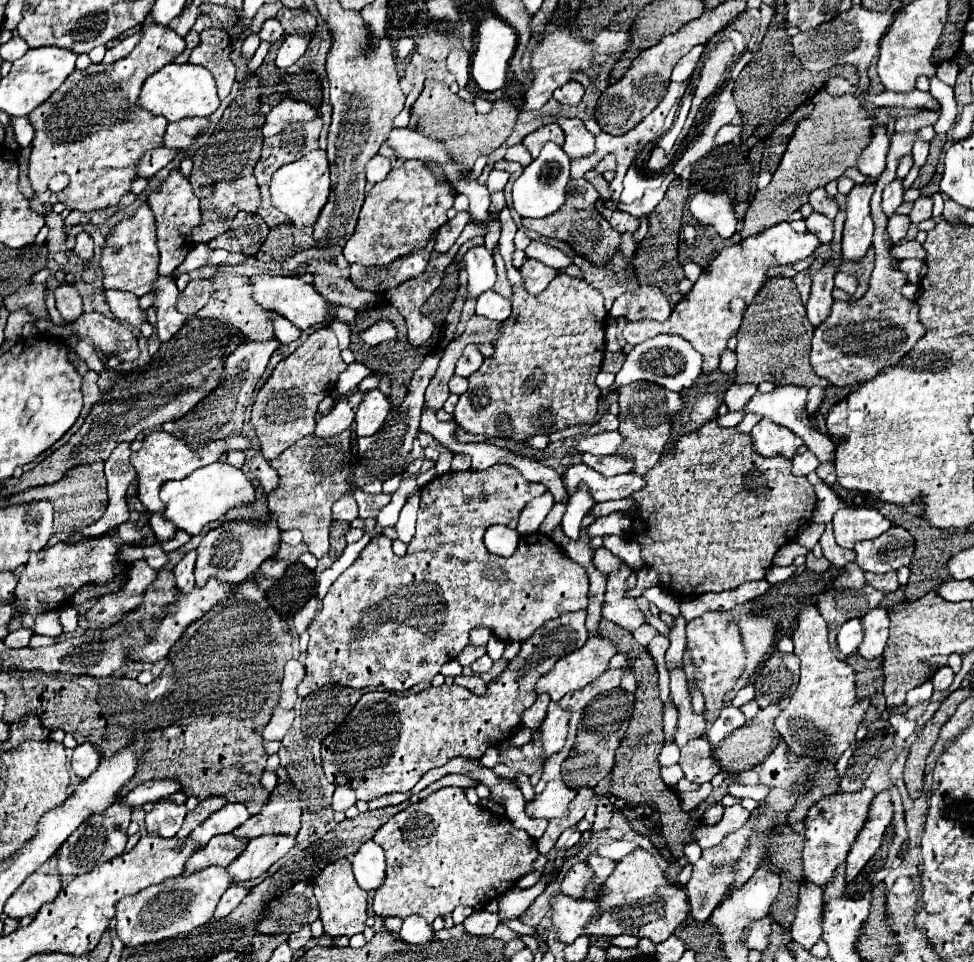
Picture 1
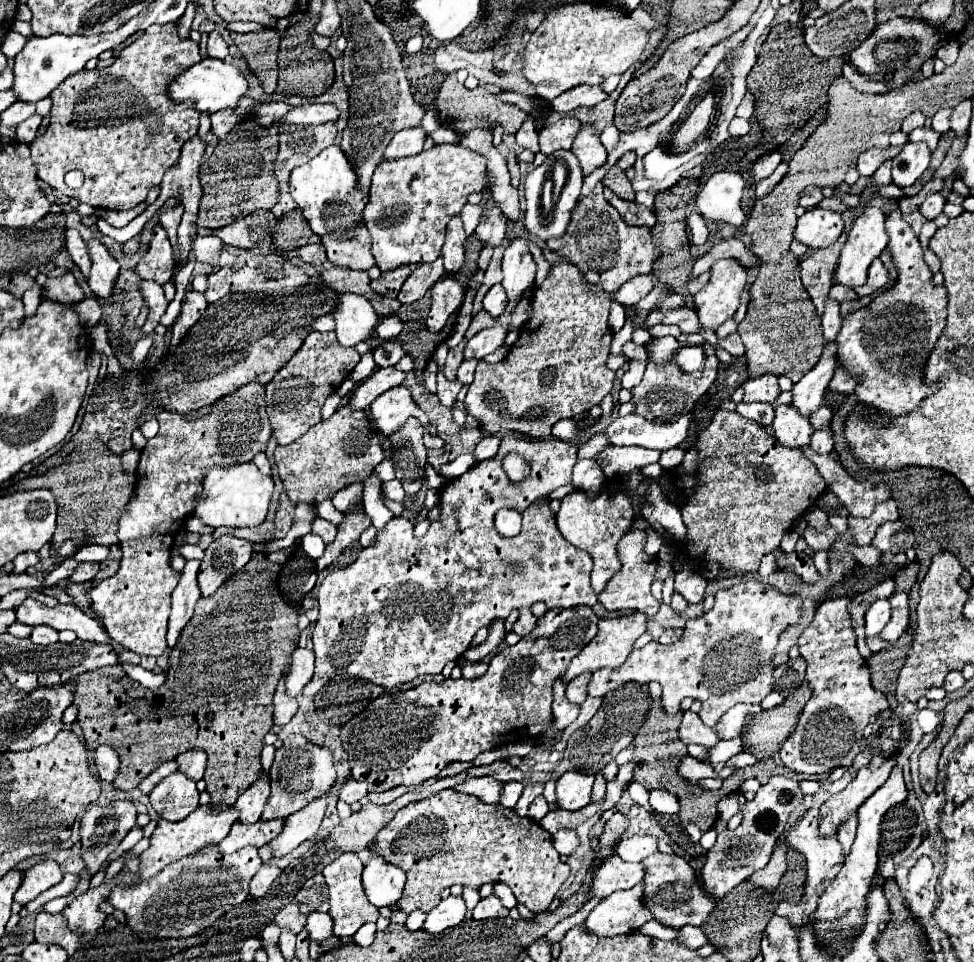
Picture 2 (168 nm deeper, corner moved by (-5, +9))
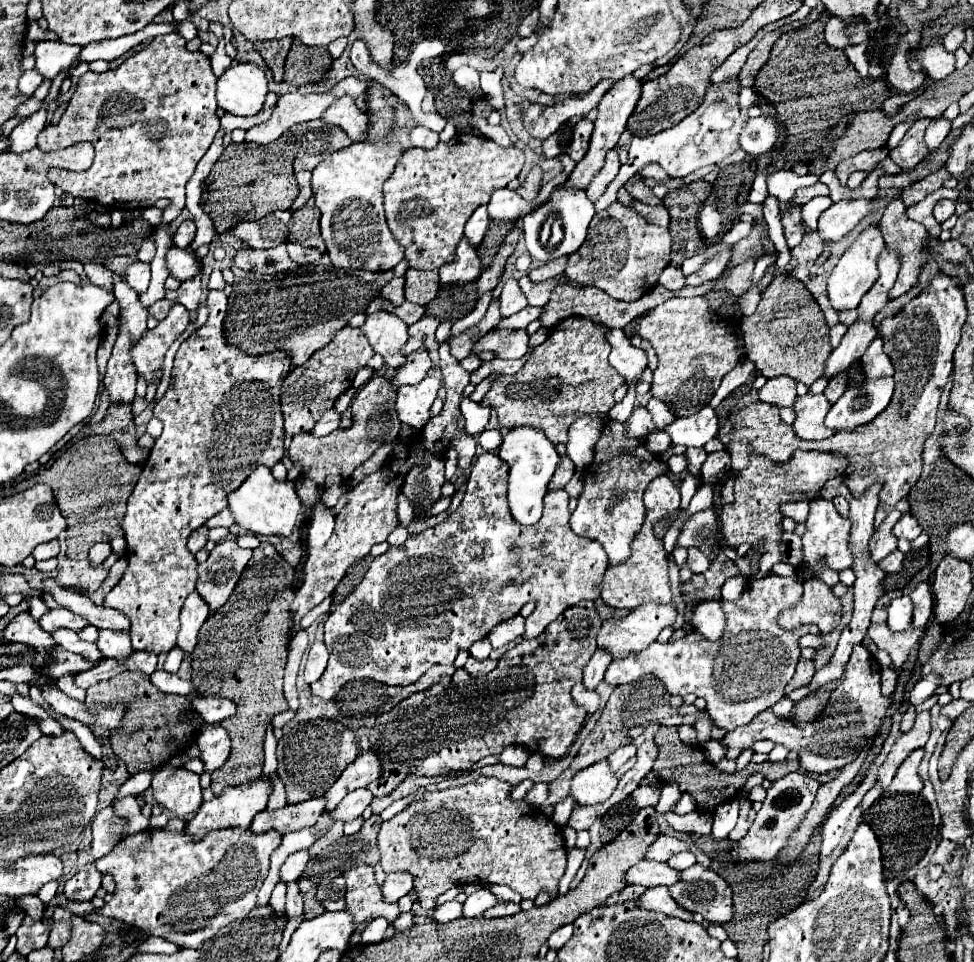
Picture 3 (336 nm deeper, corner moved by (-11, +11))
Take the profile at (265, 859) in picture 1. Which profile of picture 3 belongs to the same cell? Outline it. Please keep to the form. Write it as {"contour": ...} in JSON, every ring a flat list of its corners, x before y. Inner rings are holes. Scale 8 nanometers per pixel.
{"contour":[[372,749,360,753,360,757,356,757,356,761,352,765,348,765,348,769,344,769,344,773,336,781,336,785,332,785,332,789,328,789,328,795,324,795,328,801,328,811,332,811,350,791,368,787,380,775,382,775,382,763,376,757,376,753]]}

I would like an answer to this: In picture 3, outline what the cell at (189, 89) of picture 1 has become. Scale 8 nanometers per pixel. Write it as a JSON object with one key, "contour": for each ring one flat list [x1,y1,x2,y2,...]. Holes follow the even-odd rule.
{"contour":[[236,63,218,79,218,105,240,117,256,115,264,107,268,93,268,79,254,63]]}

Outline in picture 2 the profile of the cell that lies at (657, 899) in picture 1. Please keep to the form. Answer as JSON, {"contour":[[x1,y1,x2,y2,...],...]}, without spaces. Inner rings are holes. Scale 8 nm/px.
{"contour":[[656,851,642,859,642,865,646,869,644,877,644,907,652,913,652,917,662,923,664,927,680,929,684,925,702,925,710,911,714,909,714,899,710,899,696,877,696,871,678,855,668,855,662,851]]}

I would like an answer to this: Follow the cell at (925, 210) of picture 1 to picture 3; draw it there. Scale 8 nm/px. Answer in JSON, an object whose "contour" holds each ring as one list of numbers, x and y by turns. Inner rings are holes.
{"contour":[[940,199,936,205,934,205,934,217,938,223,944,223,948,217,954,215,954,201,950,199]]}

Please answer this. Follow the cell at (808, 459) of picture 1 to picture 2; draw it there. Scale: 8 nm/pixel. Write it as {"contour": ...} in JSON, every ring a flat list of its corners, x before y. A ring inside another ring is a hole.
{"contour":[[826,427,824,431,814,431,810,437,808,447,820,455,828,455,834,447,834,437,832,437,832,429]]}

